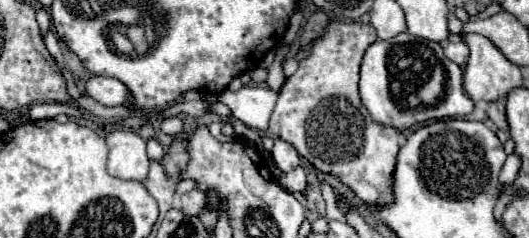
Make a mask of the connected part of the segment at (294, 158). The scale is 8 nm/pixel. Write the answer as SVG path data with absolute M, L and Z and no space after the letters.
M275 139L275 145L273 145L273 149L271 149L271 157L273 157L275 165L277 165L283 173L293 171L293 169L299 167L299 163L301 163L301 157L299 157L299 153L295 151L295 147L291 147L289 143L285 143L283 139Z

